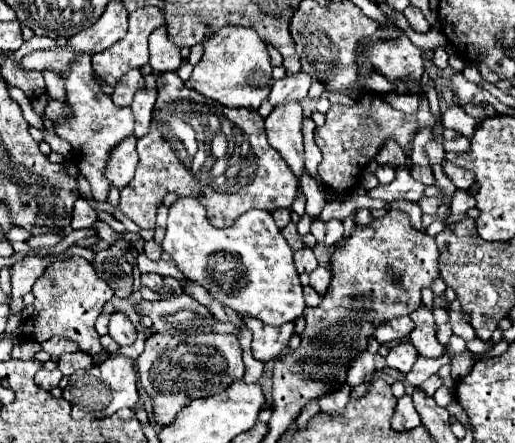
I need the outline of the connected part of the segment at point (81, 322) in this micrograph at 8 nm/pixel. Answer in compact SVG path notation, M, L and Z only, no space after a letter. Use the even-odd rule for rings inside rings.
M72 257L68 261L52 263L46 273L34 283L32 293L36 295L34 315L24 323L24 333L30 339L42 343L46 339L52 339L54 335L60 335L74 341L78 349L88 353L94 361L108 357L108 351L102 347L94 323L104 305L114 297L114 291L94 273L94 267L86 259Z

